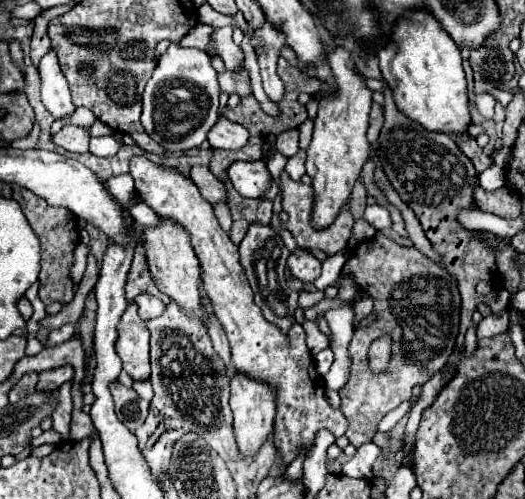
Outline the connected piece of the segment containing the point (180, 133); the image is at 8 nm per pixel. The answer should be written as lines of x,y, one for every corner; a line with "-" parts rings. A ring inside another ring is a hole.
170,43
156,65
152,79
146,83
142,103
142,125
146,133
156,143
166,147
168,153
182,153
200,147
220,115
218,75
212,67
210,57
202,49
188,49
180,47
178,43

